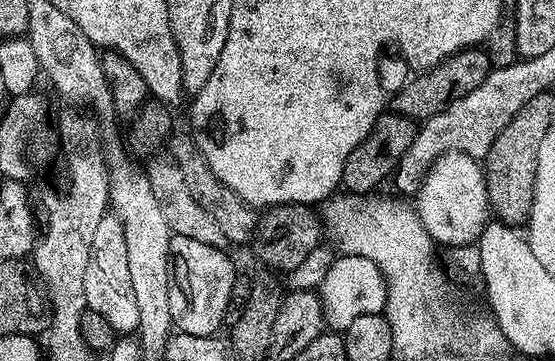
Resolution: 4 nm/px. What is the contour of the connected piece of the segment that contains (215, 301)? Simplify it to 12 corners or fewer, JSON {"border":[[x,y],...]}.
{"border":[[170,239],[170,315],[195,337],[228,313],[236,269],[219,244]]}

